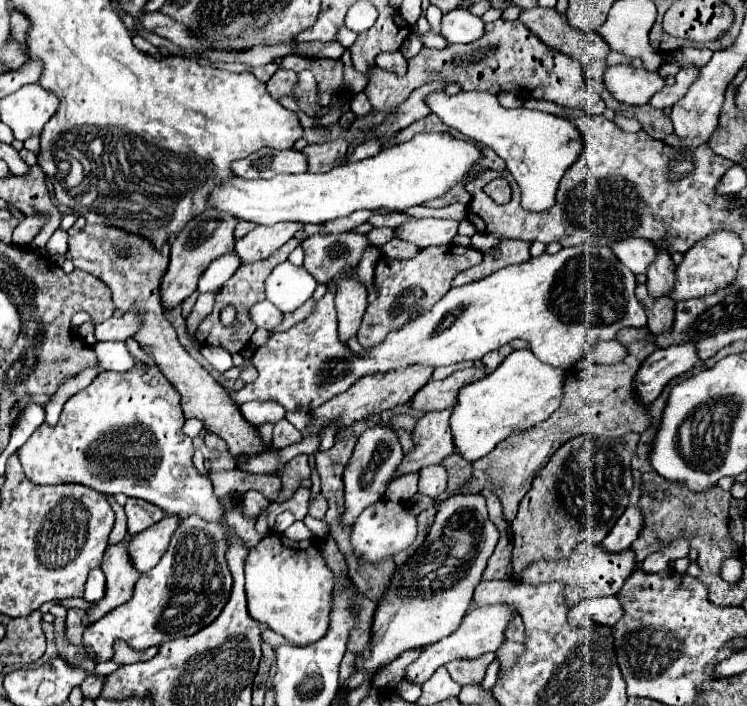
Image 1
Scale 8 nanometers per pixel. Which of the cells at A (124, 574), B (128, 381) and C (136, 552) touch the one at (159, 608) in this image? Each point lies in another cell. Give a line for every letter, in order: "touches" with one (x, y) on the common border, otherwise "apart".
A: touches (120, 604)
B: touches (203, 519)
C: touches (166, 549)

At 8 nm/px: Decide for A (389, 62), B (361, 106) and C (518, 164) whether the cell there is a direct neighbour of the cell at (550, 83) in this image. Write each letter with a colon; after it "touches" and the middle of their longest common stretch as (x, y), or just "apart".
A: touches (394, 73)
B: touches (370, 105)
C: touches (480, 91)

